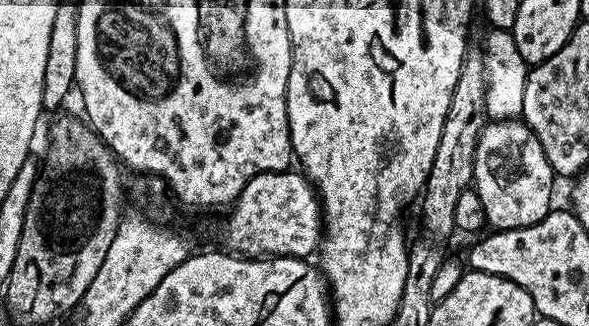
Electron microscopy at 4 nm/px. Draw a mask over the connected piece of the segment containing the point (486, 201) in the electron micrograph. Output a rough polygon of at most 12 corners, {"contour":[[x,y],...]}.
{"contour":[[525,121],[487,122],[472,190],[487,228],[536,225],[556,176]]}

